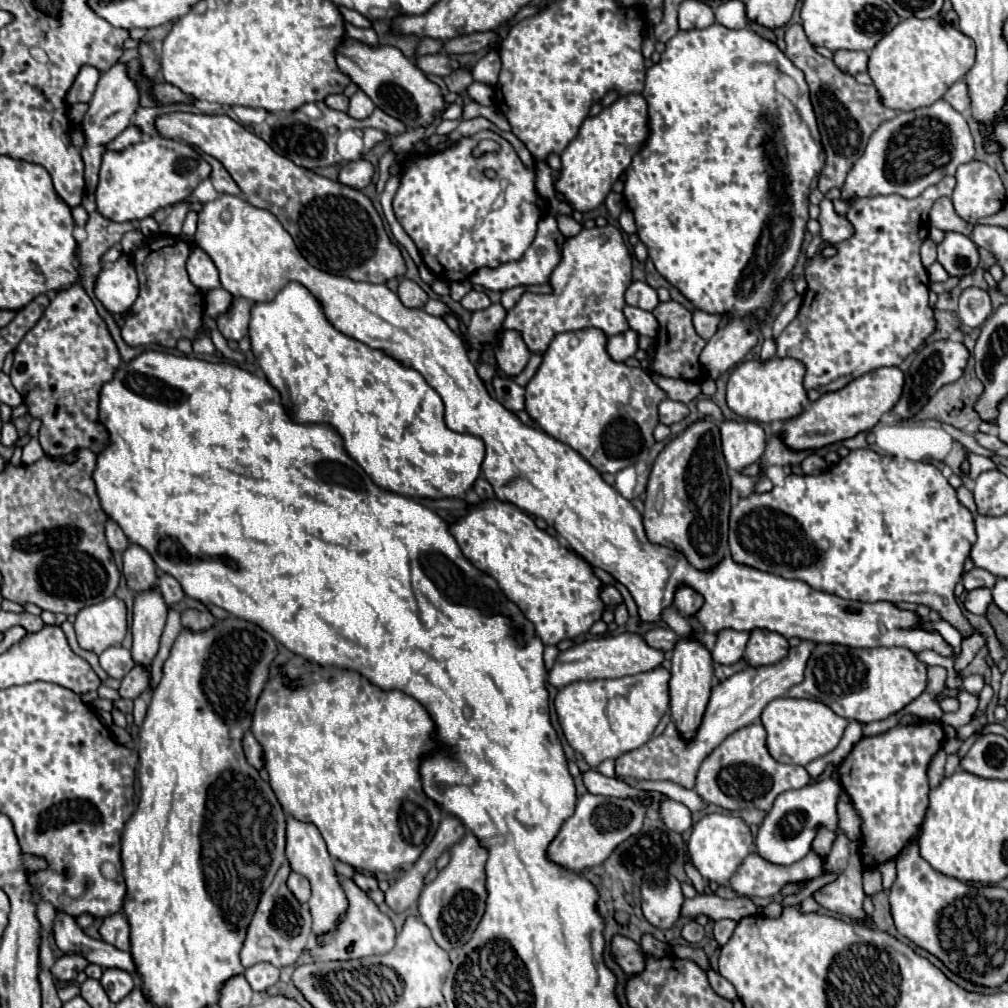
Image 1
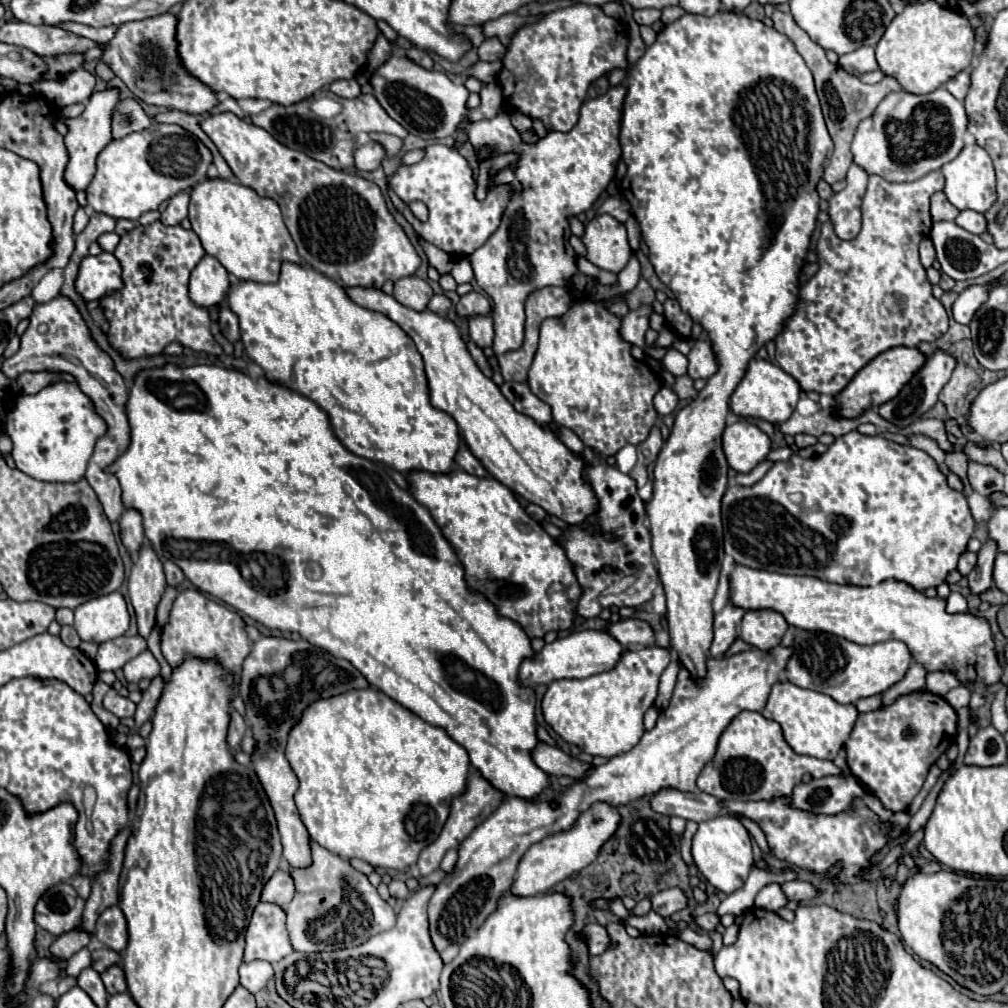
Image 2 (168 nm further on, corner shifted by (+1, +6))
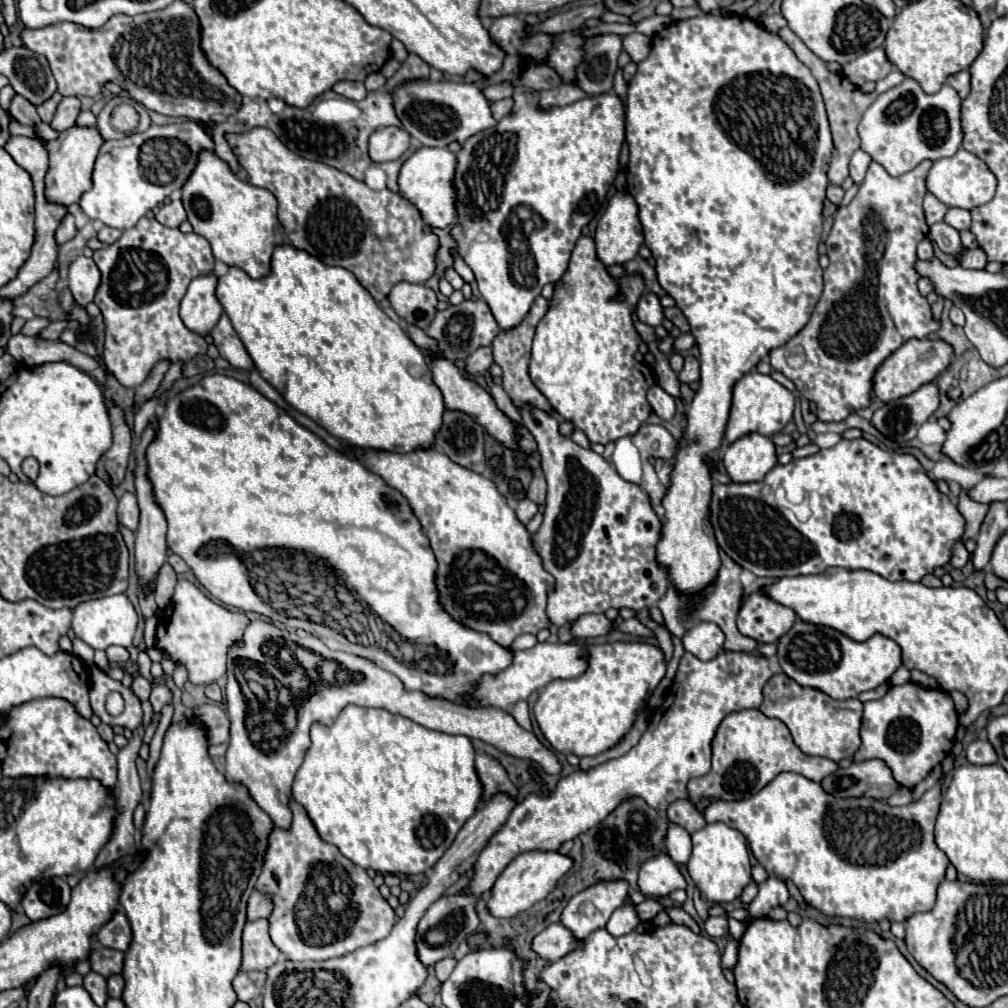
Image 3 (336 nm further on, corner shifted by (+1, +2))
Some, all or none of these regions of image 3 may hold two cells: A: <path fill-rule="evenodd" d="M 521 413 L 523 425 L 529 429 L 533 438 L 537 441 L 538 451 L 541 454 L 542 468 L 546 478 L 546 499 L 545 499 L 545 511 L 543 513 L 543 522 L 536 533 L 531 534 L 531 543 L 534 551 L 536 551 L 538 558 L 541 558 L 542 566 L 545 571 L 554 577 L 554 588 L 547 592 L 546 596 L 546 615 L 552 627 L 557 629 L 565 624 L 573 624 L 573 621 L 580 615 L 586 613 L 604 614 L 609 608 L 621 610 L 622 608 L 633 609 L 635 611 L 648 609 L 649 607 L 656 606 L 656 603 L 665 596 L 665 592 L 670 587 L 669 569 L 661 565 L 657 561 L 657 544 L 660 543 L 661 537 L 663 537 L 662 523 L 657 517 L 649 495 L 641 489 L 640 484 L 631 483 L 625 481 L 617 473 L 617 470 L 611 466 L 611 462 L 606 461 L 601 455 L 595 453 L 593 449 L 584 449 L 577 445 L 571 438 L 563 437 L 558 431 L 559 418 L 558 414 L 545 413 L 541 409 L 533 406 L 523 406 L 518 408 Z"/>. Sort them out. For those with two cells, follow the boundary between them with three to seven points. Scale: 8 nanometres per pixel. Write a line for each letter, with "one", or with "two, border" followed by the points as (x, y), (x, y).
A: one

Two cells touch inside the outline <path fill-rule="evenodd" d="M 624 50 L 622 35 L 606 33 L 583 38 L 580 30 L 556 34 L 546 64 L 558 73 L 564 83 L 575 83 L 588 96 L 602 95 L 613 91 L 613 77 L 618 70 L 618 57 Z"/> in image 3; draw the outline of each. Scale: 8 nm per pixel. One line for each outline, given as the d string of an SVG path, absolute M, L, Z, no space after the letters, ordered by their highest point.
M580 30L556 34L546 64L558 73L564 83L575 82L575 67L581 63L583 43L585 38L580 35Z
M606 33L585 38L582 60L575 67L575 84L588 96L613 91L613 77L618 70L618 57L624 50L622 35Z

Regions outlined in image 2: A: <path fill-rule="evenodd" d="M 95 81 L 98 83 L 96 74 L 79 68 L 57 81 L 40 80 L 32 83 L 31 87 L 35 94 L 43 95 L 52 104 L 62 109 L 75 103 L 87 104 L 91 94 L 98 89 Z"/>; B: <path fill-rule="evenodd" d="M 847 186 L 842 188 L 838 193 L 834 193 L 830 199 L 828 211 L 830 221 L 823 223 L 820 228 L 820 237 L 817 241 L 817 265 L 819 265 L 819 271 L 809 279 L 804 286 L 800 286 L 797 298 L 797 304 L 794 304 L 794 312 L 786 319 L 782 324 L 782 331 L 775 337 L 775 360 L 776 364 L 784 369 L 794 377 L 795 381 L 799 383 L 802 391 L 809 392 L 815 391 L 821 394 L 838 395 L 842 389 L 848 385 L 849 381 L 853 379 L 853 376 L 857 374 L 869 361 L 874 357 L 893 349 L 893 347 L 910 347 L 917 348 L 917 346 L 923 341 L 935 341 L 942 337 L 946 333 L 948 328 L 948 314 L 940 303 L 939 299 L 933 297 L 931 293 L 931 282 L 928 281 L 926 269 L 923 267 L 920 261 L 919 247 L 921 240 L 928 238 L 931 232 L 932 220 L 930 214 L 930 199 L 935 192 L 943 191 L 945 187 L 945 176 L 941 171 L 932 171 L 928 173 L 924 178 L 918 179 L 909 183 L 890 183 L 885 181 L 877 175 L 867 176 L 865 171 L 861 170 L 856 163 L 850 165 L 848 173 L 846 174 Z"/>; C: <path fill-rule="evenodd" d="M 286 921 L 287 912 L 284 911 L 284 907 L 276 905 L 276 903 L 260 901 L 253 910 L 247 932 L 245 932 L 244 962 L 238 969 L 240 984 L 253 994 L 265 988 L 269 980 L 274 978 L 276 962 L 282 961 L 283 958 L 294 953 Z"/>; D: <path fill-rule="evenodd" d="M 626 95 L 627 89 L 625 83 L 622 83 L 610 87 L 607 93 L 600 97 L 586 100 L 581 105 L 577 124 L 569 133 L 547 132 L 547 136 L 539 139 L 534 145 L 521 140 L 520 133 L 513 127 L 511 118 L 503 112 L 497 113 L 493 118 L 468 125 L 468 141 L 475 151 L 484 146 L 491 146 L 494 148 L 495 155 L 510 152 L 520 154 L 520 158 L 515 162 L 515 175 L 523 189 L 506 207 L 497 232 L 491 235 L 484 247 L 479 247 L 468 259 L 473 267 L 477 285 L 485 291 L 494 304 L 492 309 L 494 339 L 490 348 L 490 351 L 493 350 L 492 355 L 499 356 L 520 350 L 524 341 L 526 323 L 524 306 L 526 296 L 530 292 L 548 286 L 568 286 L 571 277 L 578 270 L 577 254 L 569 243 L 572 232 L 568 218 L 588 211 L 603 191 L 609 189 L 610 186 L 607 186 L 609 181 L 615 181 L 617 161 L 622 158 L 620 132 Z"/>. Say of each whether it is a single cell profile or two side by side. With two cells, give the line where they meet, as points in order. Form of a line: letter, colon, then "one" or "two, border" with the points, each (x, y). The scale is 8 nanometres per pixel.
A: one
B: two, border (869, 176), (859, 208), (861, 226), (854, 237), (839, 237), (830, 221)
C: two, border (244, 962), (249, 962), (253, 959), (264, 959), (273, 965)
D: one

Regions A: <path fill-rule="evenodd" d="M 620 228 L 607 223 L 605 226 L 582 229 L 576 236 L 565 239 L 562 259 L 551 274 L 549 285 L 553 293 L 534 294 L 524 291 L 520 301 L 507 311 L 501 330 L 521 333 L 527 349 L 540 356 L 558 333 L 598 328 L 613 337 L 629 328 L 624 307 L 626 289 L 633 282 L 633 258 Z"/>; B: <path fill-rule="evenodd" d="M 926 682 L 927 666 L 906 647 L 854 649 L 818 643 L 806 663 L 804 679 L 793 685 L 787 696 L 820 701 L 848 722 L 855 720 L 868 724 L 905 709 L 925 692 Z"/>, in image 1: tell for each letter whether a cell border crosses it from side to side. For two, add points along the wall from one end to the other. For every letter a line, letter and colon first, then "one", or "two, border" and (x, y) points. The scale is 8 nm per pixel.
A: one
B: one

